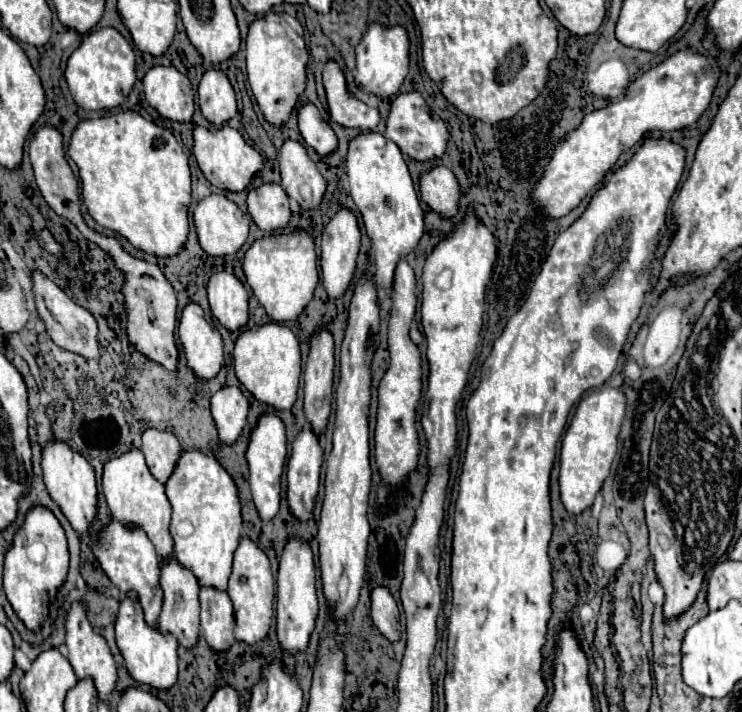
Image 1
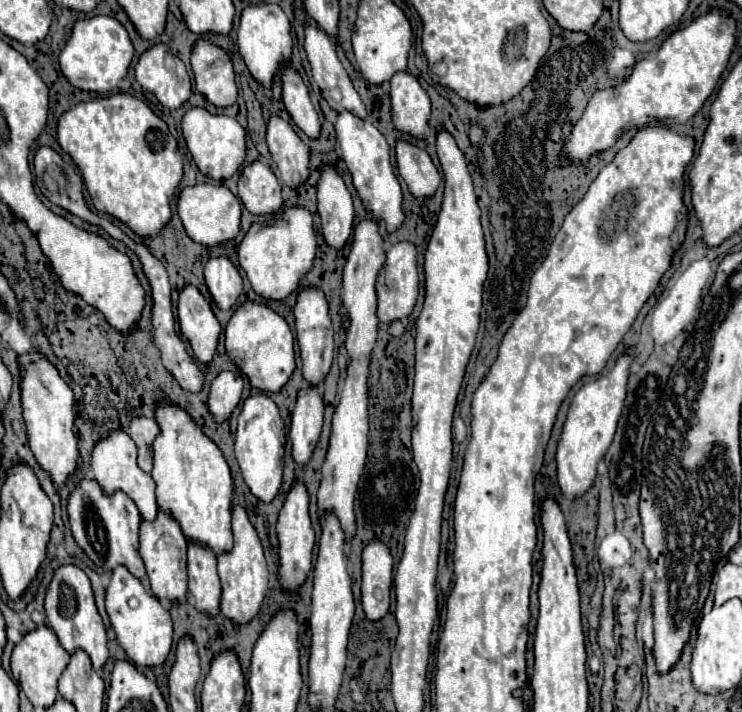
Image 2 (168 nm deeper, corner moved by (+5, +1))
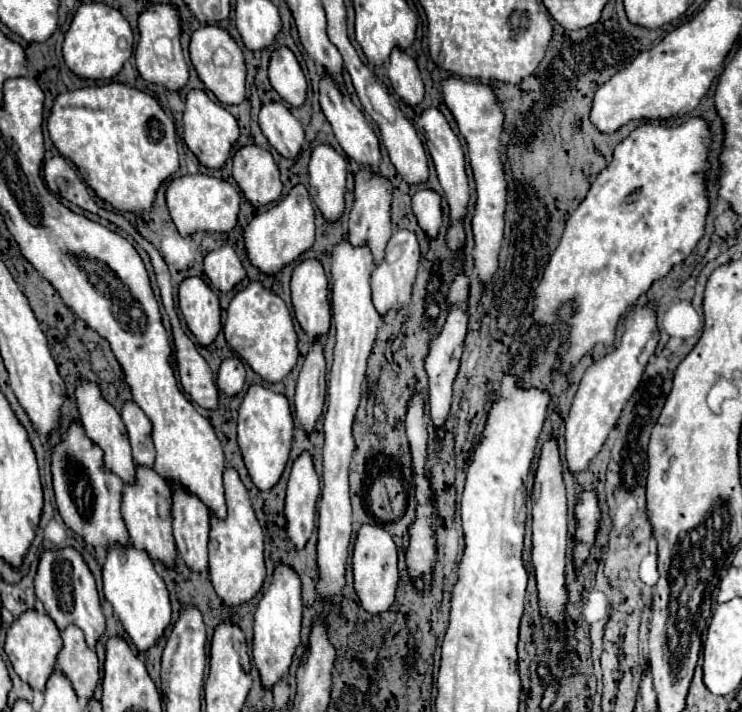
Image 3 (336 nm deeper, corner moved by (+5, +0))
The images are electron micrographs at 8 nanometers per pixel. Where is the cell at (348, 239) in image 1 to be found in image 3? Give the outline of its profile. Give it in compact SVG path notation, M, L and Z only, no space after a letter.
M319 145L309 161L309 195L327 221L339 221L345 211L345 159L329 145Z

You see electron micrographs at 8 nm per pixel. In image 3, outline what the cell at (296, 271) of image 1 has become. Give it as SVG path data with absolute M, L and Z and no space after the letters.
M303 185L293 187L283 201L255 215L243 235L247 259L251 261L253 267L257 267L265 275L277 275L285 265L293 263L307 249L311 249L313 241L315 241L315 211Z

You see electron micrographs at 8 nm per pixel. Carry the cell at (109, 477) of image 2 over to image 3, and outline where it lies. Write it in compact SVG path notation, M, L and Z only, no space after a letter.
M79 381L77 391L77 407L79 407L79 415L81 415L81 423L83 429L87 433L87 437L93 441L93 445L103 449L103 467L115 475L119 475L125 483L135 483L135 461L131 457L131 445L127 439L127 429L119 417L119 413L115 411L113 405L109 405L103 397L101 391L95 383L89 381Z

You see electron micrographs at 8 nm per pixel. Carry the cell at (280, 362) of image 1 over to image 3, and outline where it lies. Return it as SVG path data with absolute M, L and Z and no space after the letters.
M249 283L247 289L239 291L231 299L223 333L231 351L235 351L241 359L245 359L247 365L267 383L281 381L285 375L291 373L291 369L297 363L299 351L297 351L297 333L293 329L293 319L283 299L263 289L261 283Z

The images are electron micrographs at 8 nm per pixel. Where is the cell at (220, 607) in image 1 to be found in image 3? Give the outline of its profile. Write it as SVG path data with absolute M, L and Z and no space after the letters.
M173 487L173 533L181 559L193 573L207 573L209 555L209 509L191 493Z

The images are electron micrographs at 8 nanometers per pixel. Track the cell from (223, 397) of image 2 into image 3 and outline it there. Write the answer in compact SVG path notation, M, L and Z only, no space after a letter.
M225 359L217 373L217 387L225 397L233 397L243 389L245 367L239 359Z

